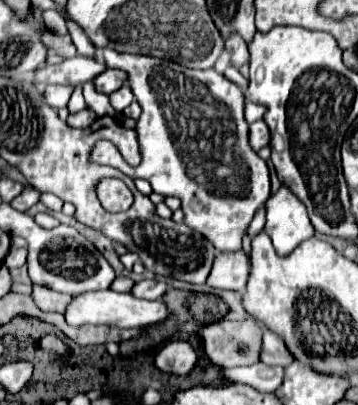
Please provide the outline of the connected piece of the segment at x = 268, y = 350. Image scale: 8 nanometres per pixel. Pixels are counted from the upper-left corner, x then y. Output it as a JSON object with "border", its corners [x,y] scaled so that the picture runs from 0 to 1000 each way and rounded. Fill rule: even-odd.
{"border":[[[737,810],[737,825],[732,825],[726,894],[749,899],[749,904],[793,904],[793,909],[821,894],[821,879],[799,859],[793,840],[771,820],[760,820],[749,810]]]}

